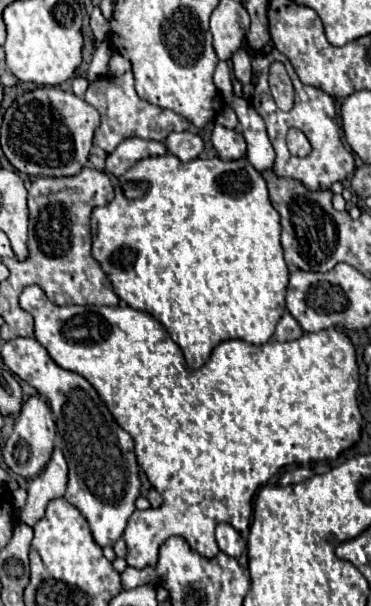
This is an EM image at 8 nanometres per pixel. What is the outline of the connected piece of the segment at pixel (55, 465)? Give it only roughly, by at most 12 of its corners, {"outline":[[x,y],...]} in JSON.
{"outline":[[60,448],[30,482],[20,520],[34,526],[62,498],[68,465]]}

